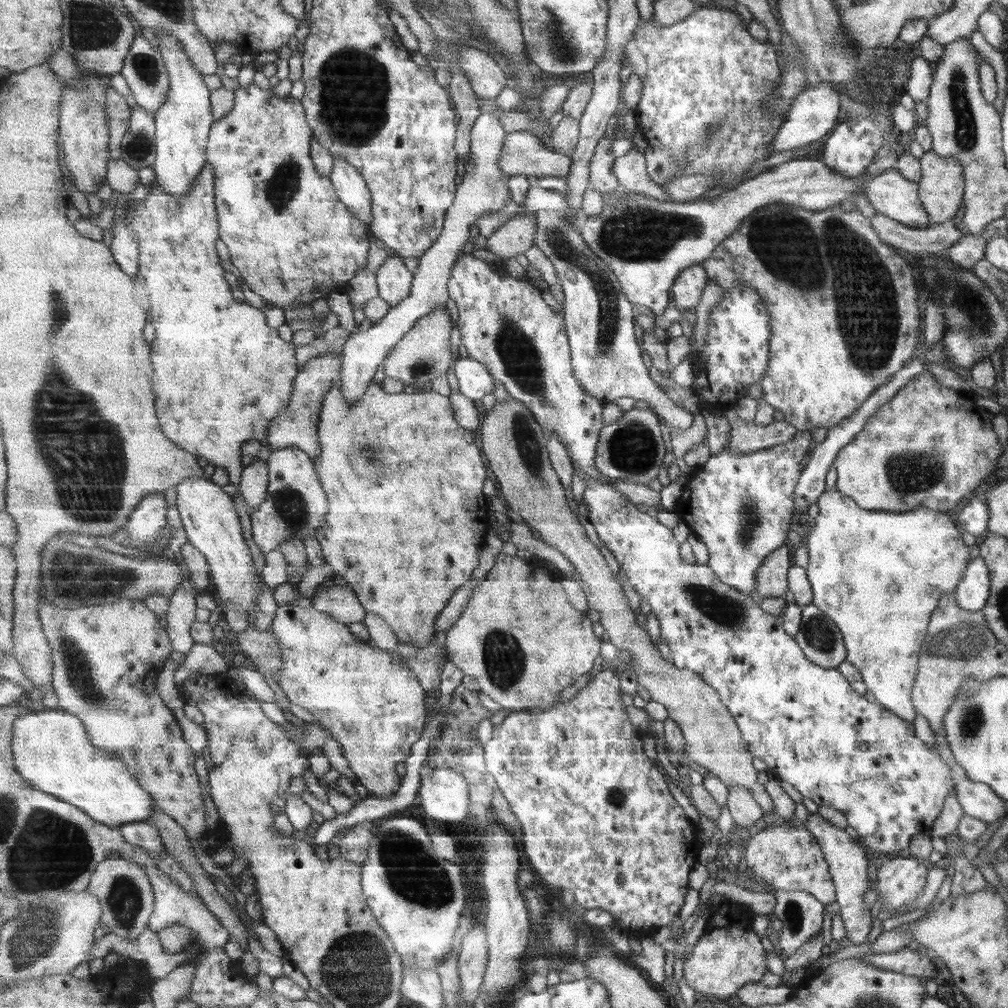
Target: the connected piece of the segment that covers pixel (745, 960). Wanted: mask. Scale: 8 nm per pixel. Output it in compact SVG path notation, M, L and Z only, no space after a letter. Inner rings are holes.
M718 898L712 905L712 912L691 956L684 962L684 976L687 986L696 992L699 1002L707 1005L714 999L726 1000L745 984L758 982L769 972L759 938L750 927L751 910L737 902Z

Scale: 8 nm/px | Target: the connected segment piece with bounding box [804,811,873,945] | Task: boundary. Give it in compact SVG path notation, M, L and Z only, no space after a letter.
M817 811L808 813L804 820L805 828L819 845L822 857L827 863L828 871L835 889L835 902L839 906L838 916L841 918L845 932L845 938L853 945L865 942L870 932L871 920L870 912L865 906L863 894L868 888L873 887L873 882L867 879L867 863L864 848L853 838L851 838L842 828L829 823L821 817Z

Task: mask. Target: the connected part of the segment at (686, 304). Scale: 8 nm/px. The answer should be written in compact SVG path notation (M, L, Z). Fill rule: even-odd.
M700 263L686 268L678 276L673 288L676 308L680 308L680 310L695 308L696 310L696 307L699 306L700 294L705 286L705 280L708 280L705 278L705 273L706 271Z

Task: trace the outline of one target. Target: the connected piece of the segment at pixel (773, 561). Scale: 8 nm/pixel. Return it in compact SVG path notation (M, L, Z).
M783 544L765 556L758 571L755 572L756 599L788 597L786 573L790 566L789 552L789 548Z

